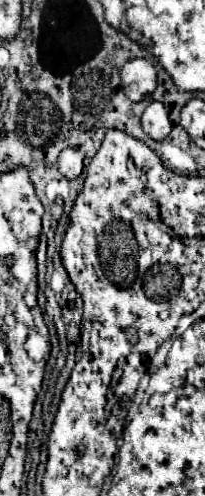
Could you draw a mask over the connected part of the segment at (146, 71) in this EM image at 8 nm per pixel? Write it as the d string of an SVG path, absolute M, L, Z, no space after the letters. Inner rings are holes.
M131 59L121 69L121 83L131 101L143 101L157 87L157 71L149 59Z

